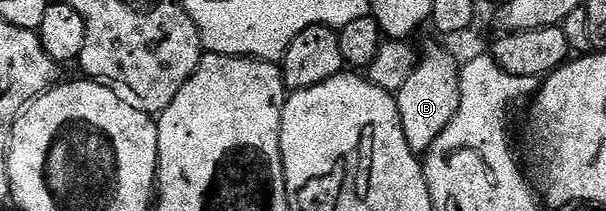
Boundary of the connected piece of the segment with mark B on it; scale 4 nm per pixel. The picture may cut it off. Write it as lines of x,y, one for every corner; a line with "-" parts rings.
442,47
432,48
423,59
421,56
420,61
415,62
413,73
396,93
404,137
415,153
426,152
452,117
456,117
456,109
460,109
461,80
459,60
454,60

